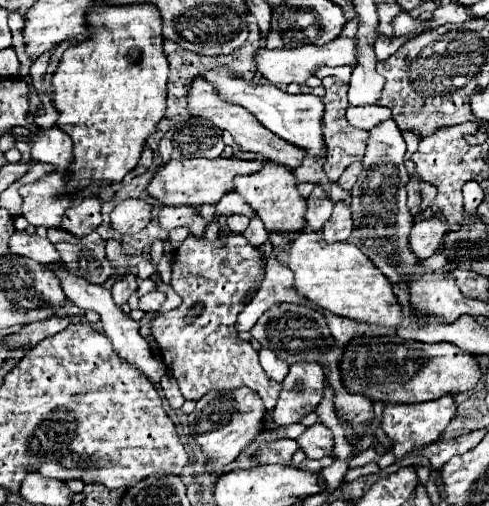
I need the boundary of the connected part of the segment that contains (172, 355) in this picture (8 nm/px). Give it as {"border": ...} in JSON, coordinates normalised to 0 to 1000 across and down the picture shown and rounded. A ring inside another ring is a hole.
{"border":[[[466,453],[454,464],[466,464],[462,480],[438,476],[401,476],[393,464],[356,496],[352,512],[352,571],[372,587],[372,603],[344,615],[319,619],[307,630],[311,666],[323,678],[331,709],[352,741],[368,757],[368,773],[380,789],[405,792],[417,777],[434,769],[487,769],[495,761],[528,773],[548,812],[544,844],[552,844],[552,812],[569,789],[573,757],[556,753],[528,717],[528,694],[515,678],[503,678],[487,666],[479,638],[495,615],[503,579],[519,567],[532,567],[540,547],[532,500],[515,488],[499,464],[470,460]],[[397,599],[417,599],[417,619],[397,626],[393,638],[380,638],[380,623]]]}

